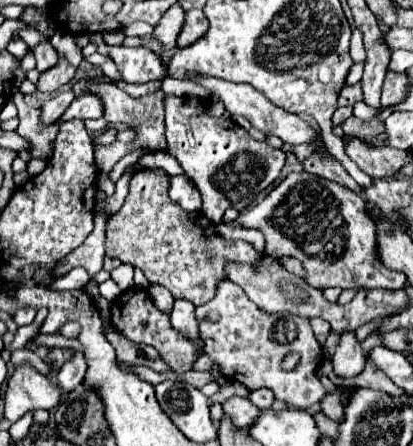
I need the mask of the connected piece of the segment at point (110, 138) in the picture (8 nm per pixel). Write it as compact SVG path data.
M110 127L110 129L102 131L102 133L98 133L98 135L92 139L92 145L94 145L94 147L100 147L100 145L110 145L110 143L114 143L114 141L116 141L116 129Z

